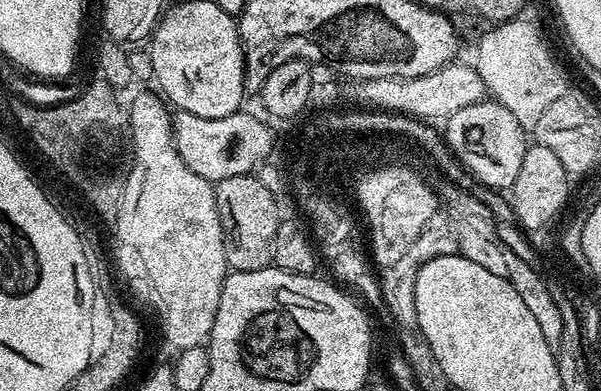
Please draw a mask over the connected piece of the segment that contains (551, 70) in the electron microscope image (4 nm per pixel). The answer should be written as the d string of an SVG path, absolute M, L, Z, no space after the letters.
M523 20L504 21L491 27L488 33L477 41L479 54L473 59L473 65L479 70L486 88L492 92L495 91L494 98L505 107L509 107L509 111L513 111L513 116L517 119L517 123L521 123L524 131L531 131L534 130L537 119L541 119L541 111L545 111L549 103L561 99L561 95L568 92L569 85L558 59L551 54L550 47L543 42L538 27L531 21Z

